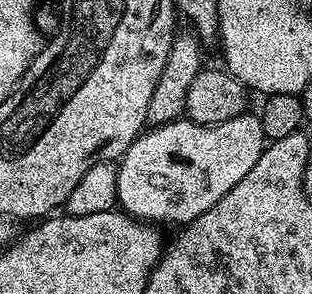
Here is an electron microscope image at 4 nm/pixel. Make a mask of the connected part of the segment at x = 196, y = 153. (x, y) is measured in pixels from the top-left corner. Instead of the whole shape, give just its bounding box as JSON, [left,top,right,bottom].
[117,111,265,227]

